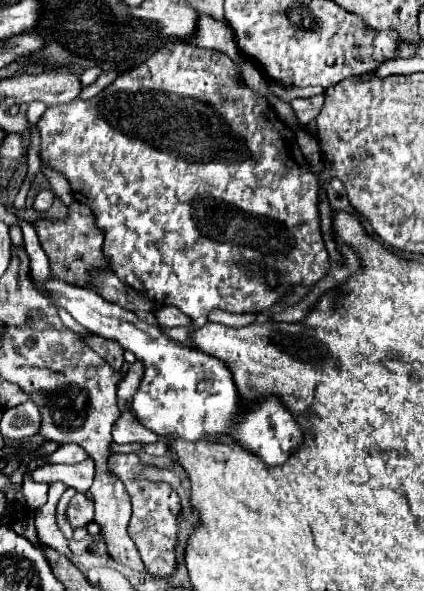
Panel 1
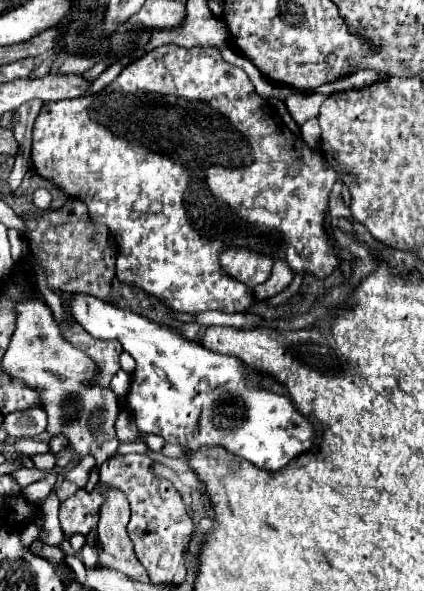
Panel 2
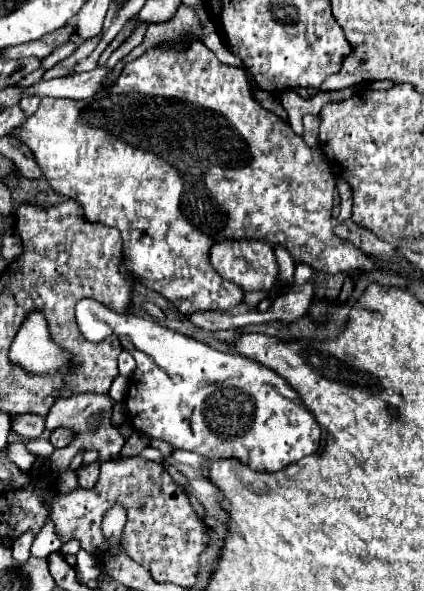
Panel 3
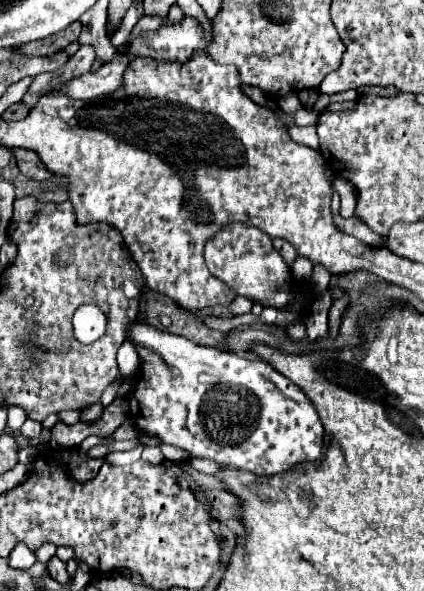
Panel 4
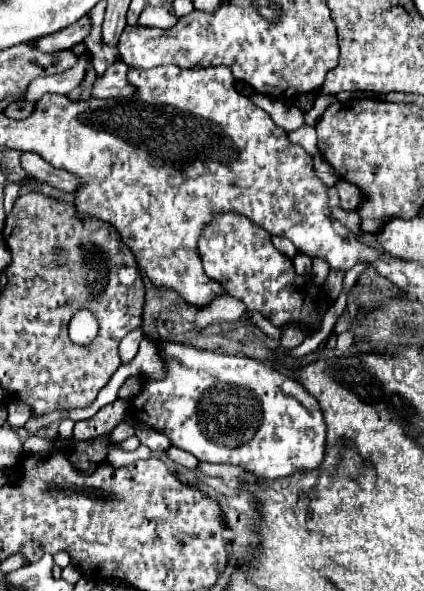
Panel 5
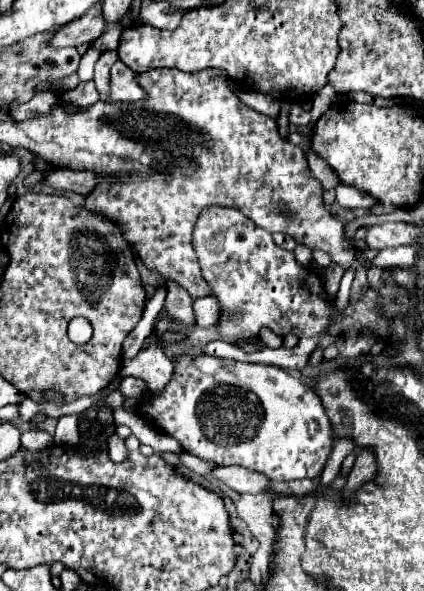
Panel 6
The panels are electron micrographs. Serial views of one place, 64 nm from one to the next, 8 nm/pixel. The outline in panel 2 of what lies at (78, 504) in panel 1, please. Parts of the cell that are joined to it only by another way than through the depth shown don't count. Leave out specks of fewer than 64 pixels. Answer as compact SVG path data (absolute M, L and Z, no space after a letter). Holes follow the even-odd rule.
M78 490L74 496L64 500L60 504L60 526L64 536L70 538L74 534L82 534L88 538L96 532L104 498L106 494L100 490Z

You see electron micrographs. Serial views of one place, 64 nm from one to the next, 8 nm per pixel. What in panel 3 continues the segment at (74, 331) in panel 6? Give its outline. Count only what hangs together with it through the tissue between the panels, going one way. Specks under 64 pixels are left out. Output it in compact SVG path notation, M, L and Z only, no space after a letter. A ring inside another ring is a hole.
M90 298L76 304L76 322L84 340L98 342L116 334L122 346L136 358L138 368L130 378L126 406L128 418L138 432L200 456L236 458L256 472L278 472L304 456L316 454L320 448L320 426L314 414L304 408L306 404L298 398L298 392L266 366L260 366L246 356L220 352L194 338L168 330L156 320L146 320L134 314L116 314Z

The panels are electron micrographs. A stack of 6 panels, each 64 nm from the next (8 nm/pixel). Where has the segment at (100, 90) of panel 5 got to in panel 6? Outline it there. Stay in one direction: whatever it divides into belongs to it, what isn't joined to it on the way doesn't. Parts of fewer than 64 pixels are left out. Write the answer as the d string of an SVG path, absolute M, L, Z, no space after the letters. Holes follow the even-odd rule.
M116 62L112 66L112 100L116 102L138 102L144 100L146 94L138 84L138 72L130 70L124 62Z

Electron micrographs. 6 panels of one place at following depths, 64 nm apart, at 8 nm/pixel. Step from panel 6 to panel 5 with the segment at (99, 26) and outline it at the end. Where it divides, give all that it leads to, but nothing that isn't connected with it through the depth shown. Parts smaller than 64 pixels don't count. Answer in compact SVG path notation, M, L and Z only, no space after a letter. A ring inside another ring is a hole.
M86 14L84 18L80 18L78 22L74 22L72 26L66 26L64 30L58 30L56 34L44 36L36 42L38 50L42 52L58 52L58 50L68 50L74 44L84 42L84 38L92 32L92 22L90 16Z

